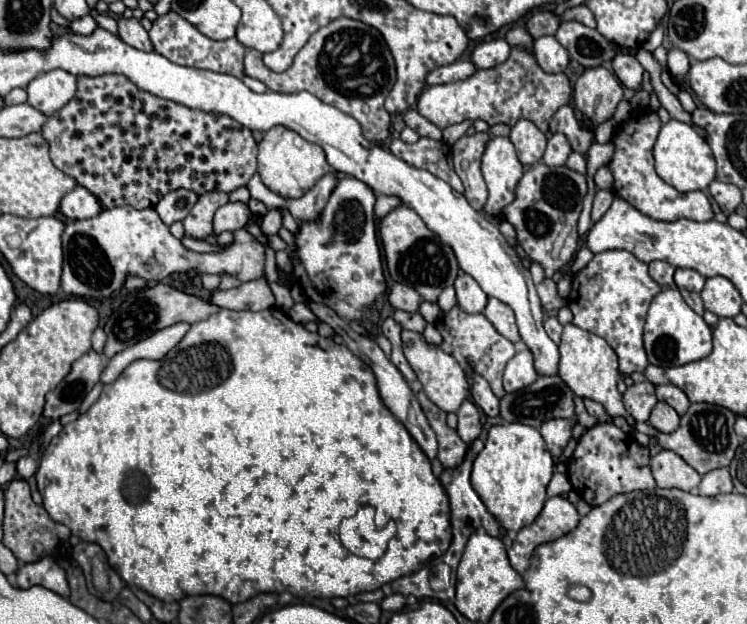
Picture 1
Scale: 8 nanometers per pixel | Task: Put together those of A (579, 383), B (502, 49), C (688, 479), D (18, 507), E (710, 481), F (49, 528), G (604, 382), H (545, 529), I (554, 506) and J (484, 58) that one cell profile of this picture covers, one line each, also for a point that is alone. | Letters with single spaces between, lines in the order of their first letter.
A G
B J
C
D F
E
H I

